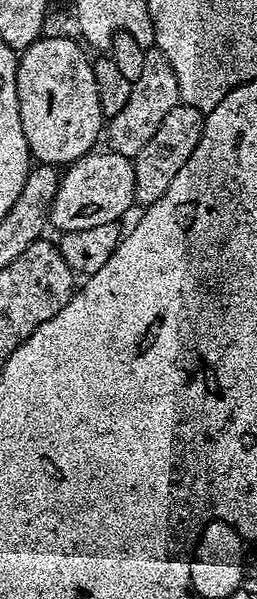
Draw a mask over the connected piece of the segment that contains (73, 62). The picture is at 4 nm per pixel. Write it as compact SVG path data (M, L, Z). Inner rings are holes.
M48 36L36 40L28 48L19 53L16 65L16 89L18 90L18 110L22 118L22 134L26 134L28 150L33 161L41 164L51 164L53 166L67 166L73 164L78 158L82 158L86 153L93 151L97 147L96 139L101 139L102 129L105 127L106 118L102 114L102 106L98 102L98 82L94 82L94 70L92 60L78 45L72 40L67 40L64 36Z

